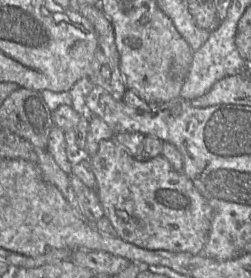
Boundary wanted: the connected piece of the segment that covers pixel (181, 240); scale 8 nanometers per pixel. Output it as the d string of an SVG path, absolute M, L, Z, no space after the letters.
M113 138L102 140L90 161L104 217L109 219L120 239L147 250L186 252L192 255L202 253L212 222L212 208L192 181L183 172L175 171L165 157L160 154L148 161L138 161Z

